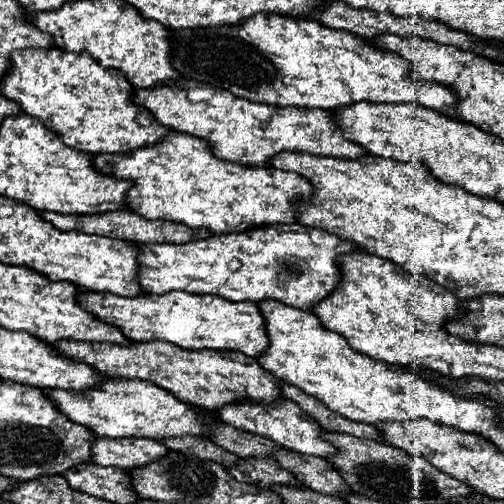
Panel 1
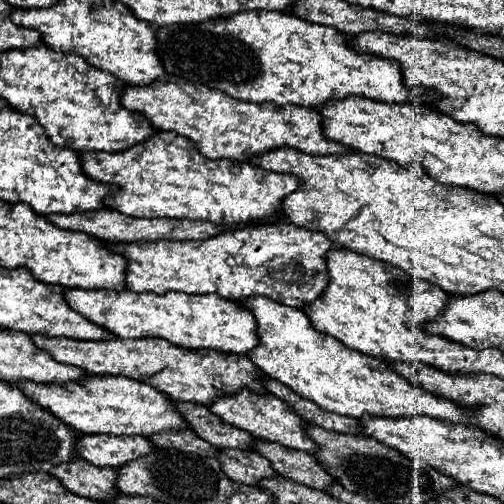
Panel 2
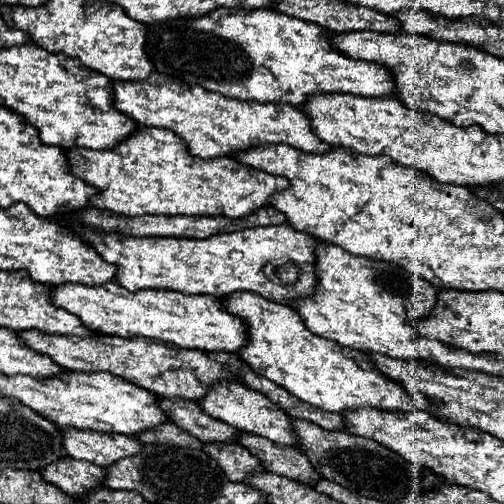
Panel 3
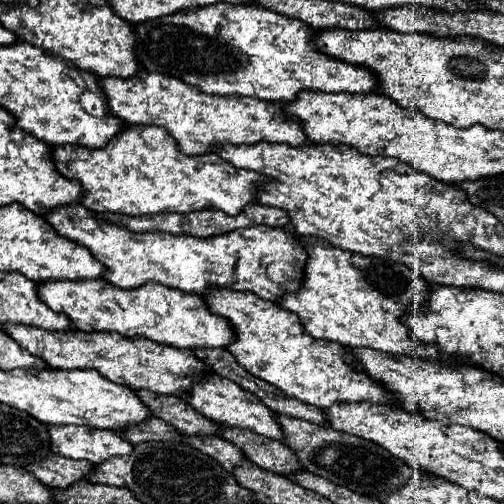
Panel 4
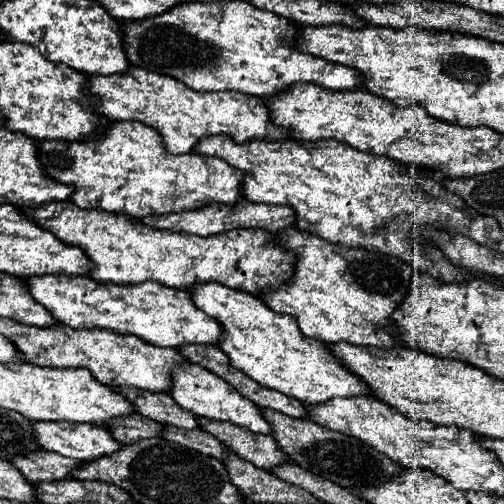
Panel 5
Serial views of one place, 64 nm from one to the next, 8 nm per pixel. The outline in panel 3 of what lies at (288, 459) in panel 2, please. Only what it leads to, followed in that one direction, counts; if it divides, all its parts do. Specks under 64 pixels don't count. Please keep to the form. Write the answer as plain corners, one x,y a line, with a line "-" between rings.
238,434
240,446
244,446
252,456
260,460
264,470
274,472
278,476
286,476
304,484
312,484
320,480
320,474
312,468
310,460
300,452
300,448
280,446
268,438
256,434

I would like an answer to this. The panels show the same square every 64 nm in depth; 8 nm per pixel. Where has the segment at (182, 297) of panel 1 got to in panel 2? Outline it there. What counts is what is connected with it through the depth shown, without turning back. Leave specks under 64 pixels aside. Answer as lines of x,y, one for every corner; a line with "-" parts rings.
68,288
64,292
66,292
66,302
70,304
70,308
74,308
74,312
82,314
92,324
104,326
104,330
112,332
118,338
152,336
152,338
164,338
164,340
168,340
176,346
182,346
182,348
192,348
192,350
208,348
208,350
218,350
224,354
230,354
230,352
246,354
258,344
254,316
246,308
242,308
240,304
224,300
216,294
192,296
192,294
180,294
180,292
164,292
164,296
156,296
152,292
134,294
132,290
82,290
82,288

